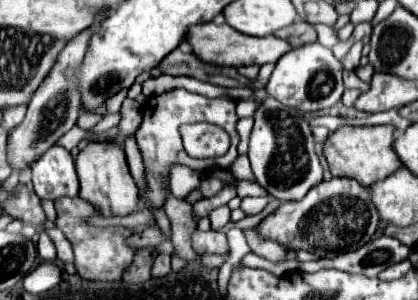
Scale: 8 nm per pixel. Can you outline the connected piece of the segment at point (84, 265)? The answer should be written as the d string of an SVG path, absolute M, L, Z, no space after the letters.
M61 197L55 201L55 209L59 213L57 217L57 227L65 233L65 237L71 241L73 245L73 253L75 253L75 269L83 279L99 279L99 281L119 281L121 273L129 267L135 249L127 247L127 237L131 235L127 229L123 227L111 227L111 229L97 229L97 227L89 227L85 223L87 217L95 215L97 209L93 209L87 201L83 201L81 197Z

